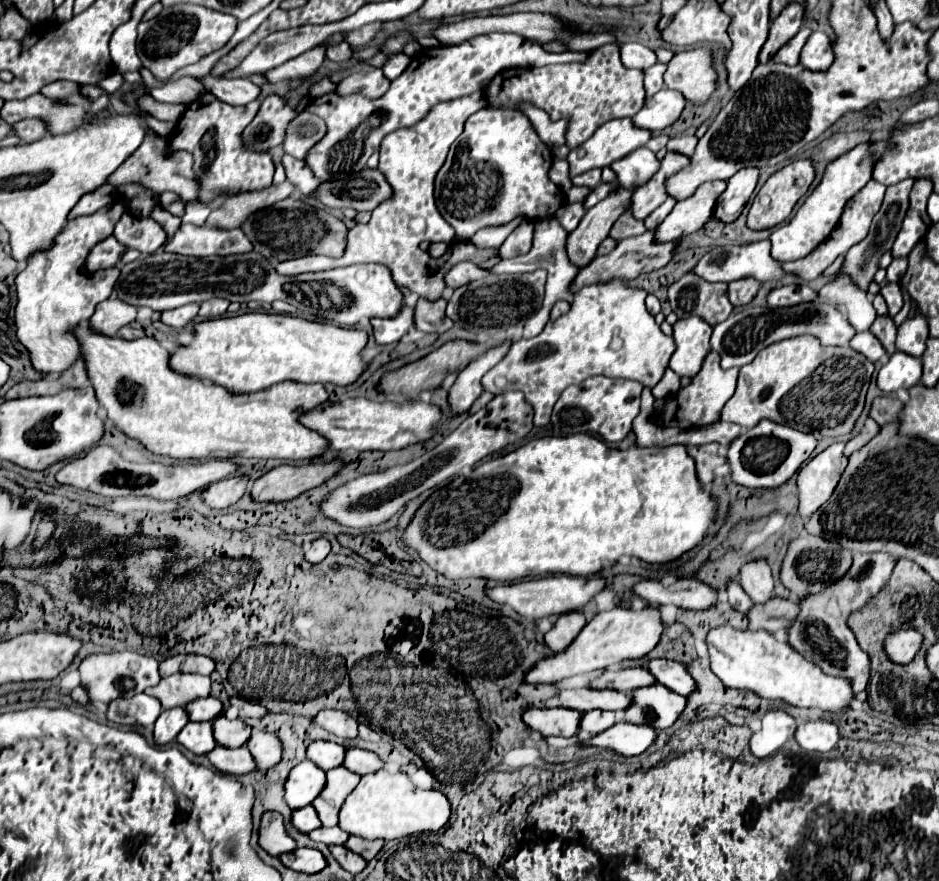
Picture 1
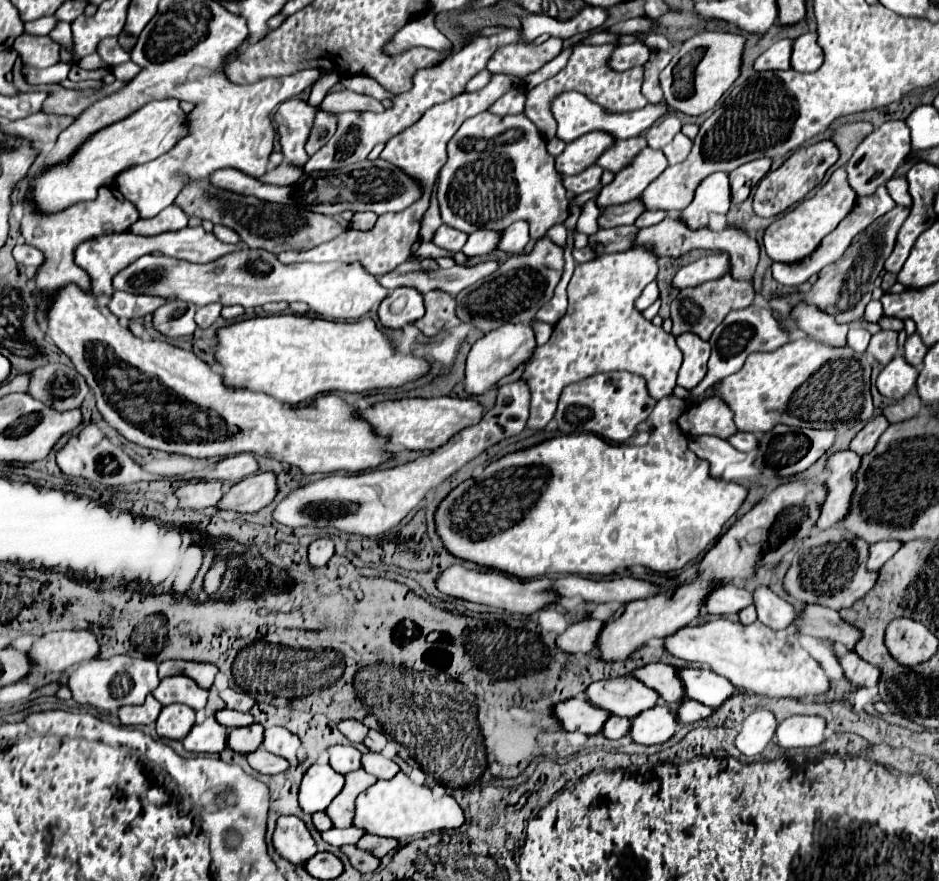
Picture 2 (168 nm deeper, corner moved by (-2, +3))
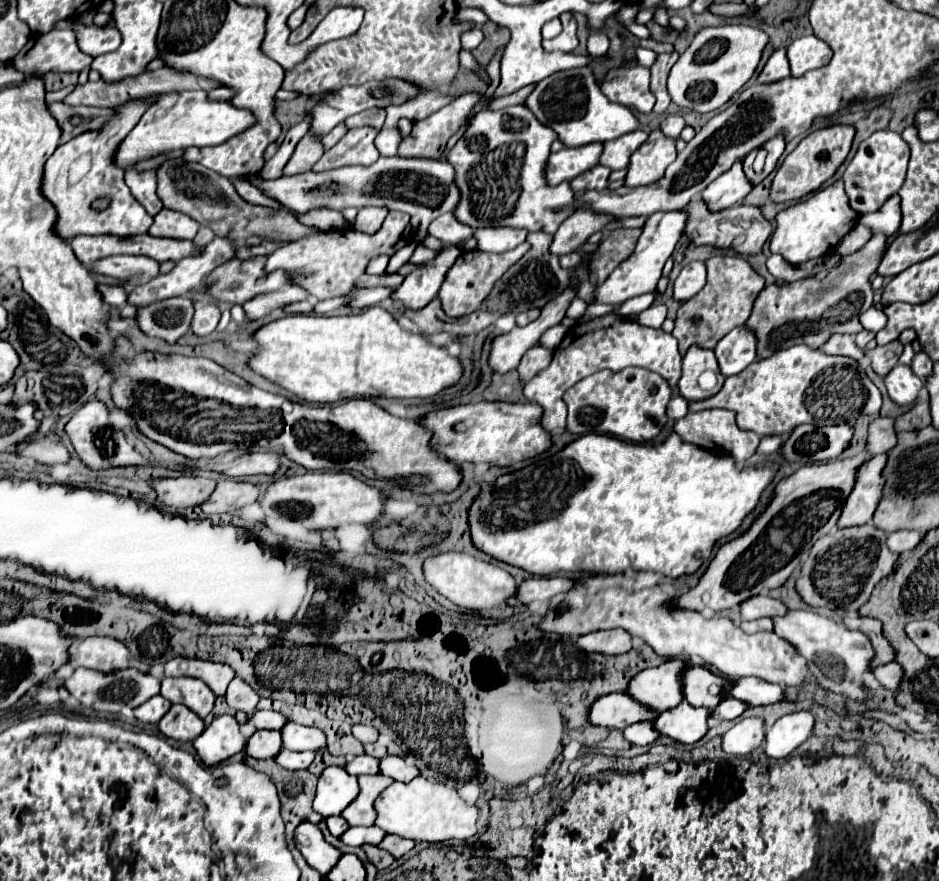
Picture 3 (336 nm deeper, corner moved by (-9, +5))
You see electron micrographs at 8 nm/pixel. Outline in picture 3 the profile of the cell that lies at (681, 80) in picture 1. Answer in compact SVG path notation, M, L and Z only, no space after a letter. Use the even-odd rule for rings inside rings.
M716 25L696 33L690 47L680 55L668 77L668 93L678 107L688 107L698 113L720 109L730 97L744 87L754 75L762 51L768 45L768 35L752 25Z

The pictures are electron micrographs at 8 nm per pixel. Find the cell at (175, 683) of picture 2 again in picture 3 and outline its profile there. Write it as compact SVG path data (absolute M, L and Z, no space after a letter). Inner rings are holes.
M178 677L178 679L162 679L162 691L160 695L168 699L170 703L182 703L188 709L192 709L198 717L206 717L214 707L214 693L212 689L194 677Z

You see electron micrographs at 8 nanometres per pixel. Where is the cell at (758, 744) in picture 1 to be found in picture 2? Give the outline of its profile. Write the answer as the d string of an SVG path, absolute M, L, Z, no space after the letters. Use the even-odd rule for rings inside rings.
M759 709L759 711L751 713L739 725L739 735L735 739L735 747L747 757L759 755L773 741L777 723L779 721L775 719L775 715L767 709Z

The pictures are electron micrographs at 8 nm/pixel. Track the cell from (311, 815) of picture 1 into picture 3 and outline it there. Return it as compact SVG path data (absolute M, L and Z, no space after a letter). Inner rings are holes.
M328 817L326 823L328 823L328 829L330 829L330 833L332 833L334 837L340 837L340 835L350 827L344 817Z

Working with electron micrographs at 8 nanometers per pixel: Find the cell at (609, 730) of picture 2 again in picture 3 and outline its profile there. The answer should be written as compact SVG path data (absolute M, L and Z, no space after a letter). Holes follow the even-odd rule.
M644 721L644 723L634 723L632 727L628 727L624 731L624 737L632 741L634 745L652 745L660 737L660 733L654 729L652 721Z

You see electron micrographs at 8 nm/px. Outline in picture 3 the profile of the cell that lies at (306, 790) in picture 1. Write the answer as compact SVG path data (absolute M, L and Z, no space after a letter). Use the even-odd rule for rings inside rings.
M326 767L316 789L314 811L322 817L340 815L360 793L358 779L348 775L342 767Z

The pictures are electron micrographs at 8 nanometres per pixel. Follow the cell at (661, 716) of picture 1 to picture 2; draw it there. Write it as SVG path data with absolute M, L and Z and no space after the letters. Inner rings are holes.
M685 699L681 701L681 705L675 707L677 709L677 719L679 723L693 723L693 721L699 721L703 717L709 717L711 715L711 707L707 705L701 705L699 701L693 701L693 699Z

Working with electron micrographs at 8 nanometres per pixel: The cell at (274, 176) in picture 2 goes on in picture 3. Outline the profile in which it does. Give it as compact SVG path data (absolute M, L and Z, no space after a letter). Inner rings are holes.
M306 133L306 135L300 139L300 143L298 143L294 155L290 157L288 165L284 167L284 173L286 173L286 175L296 175L296 173L306 173L306 171L310 171L312 165L322 157L322 153L324 153L322 141L320 141L316 135Z

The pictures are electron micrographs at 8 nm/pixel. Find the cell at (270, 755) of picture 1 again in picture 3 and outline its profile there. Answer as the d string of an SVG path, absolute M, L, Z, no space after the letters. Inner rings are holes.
M288 723L282 729L282 741L284 741L284 747L290 749L290 751L326 749L326 735L318 727L306 727L306 725Z

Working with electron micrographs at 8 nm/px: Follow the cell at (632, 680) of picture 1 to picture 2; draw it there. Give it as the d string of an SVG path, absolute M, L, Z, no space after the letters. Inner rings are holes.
M653 663L641 669L635 669L631 675L637 677L643 685L649 685L651 689L655 689L667 703L679 703L685 697L683 683L679 681L675 667L671 665Z

